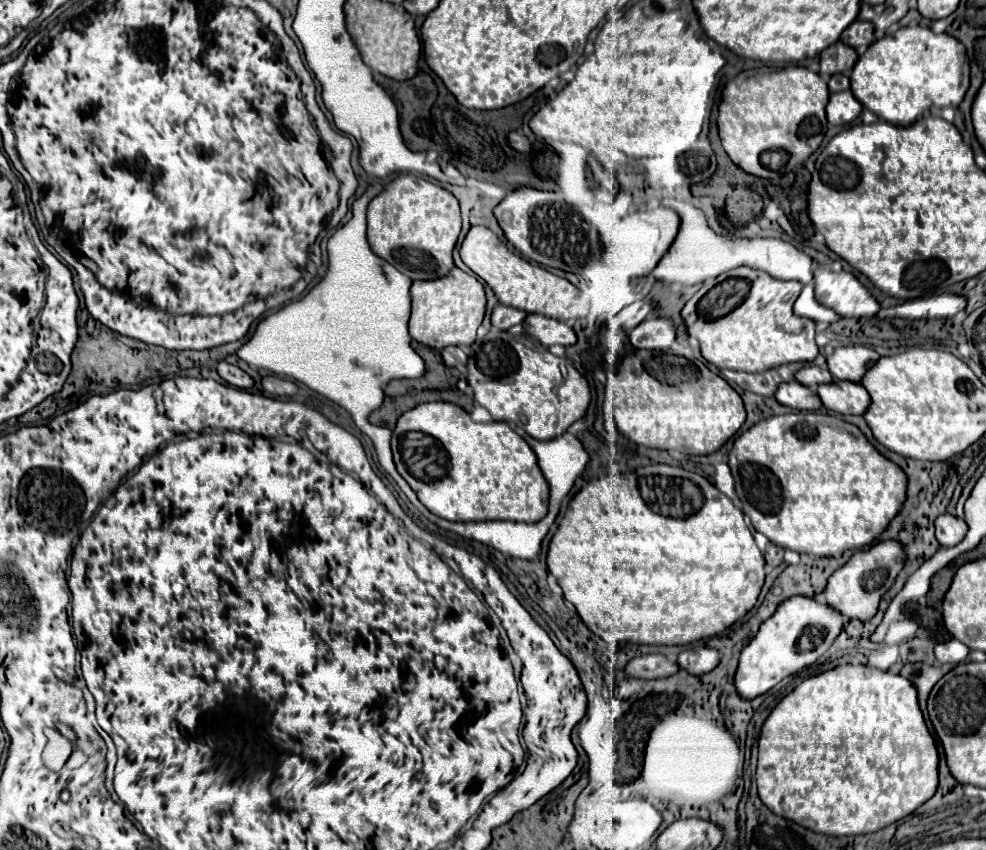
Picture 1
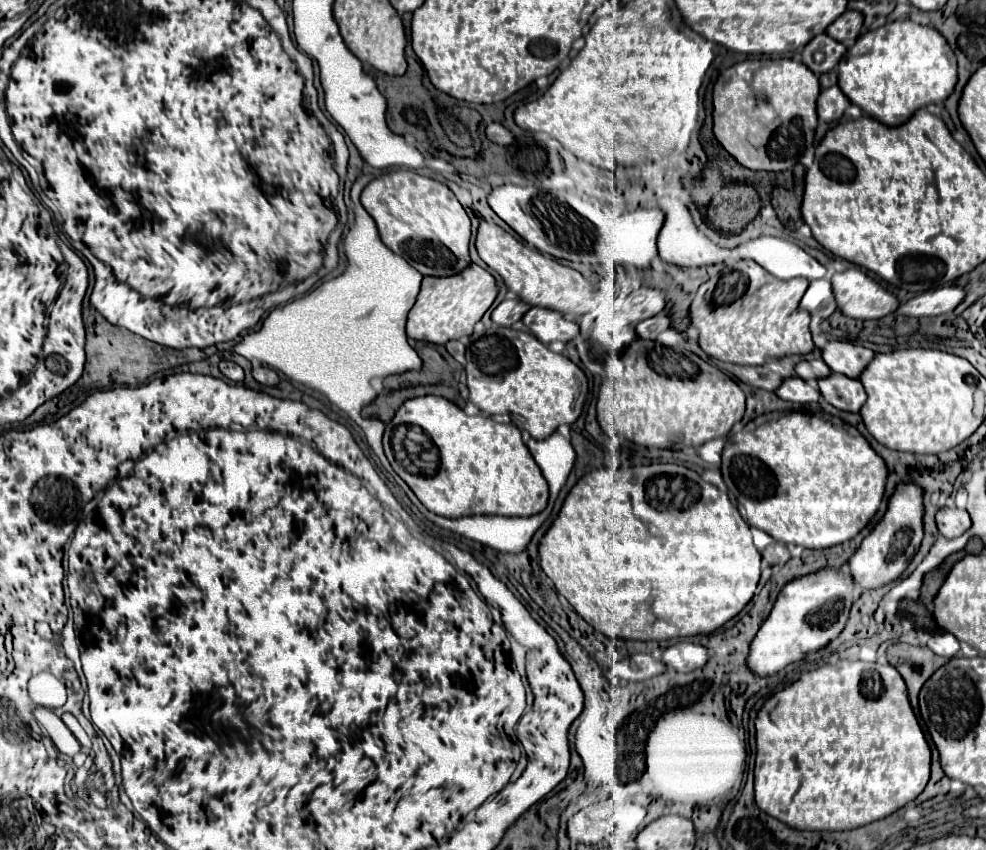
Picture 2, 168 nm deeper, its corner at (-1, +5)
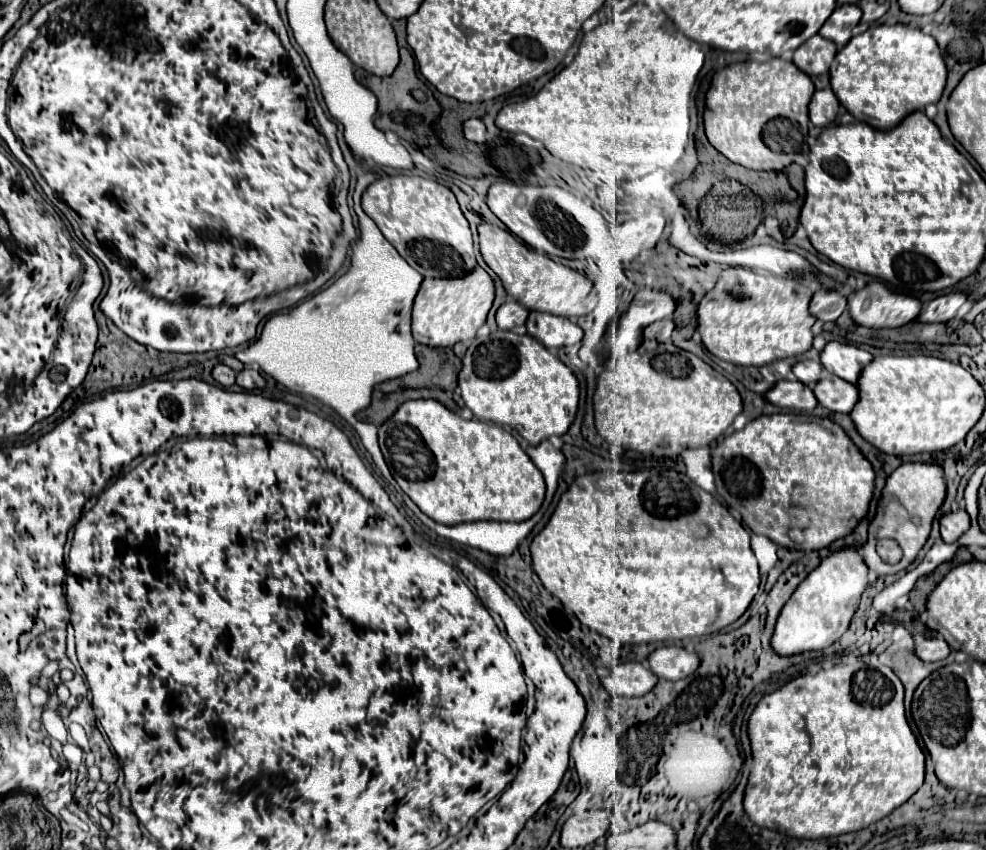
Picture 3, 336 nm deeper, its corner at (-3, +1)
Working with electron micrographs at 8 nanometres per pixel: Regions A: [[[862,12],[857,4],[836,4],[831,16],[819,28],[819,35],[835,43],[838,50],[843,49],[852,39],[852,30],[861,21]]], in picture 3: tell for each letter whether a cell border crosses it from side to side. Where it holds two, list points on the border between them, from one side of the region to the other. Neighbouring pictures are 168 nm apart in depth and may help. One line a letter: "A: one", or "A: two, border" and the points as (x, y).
A: one

